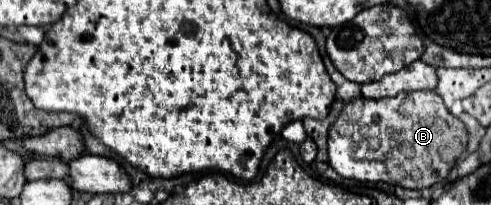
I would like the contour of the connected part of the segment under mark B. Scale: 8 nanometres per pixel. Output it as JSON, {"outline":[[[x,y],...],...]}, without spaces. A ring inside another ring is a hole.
{"outline":[[[433,90],[421,92],[401,92],[393,98],[355,98],[345,104],[341,116],[329,130],[329,164],[343,178],[359,180],[359,182],[387,182],[403,188],[429,188],[435,182],[447,178],[457,158],[467,148],[467,128],[465,124],[453,116],[439,94]]]}

